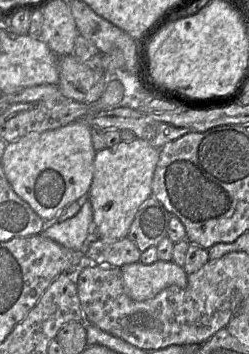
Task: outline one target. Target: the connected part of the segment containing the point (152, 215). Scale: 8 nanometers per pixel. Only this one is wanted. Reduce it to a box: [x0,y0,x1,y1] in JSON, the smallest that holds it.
[127,196,172,252]

